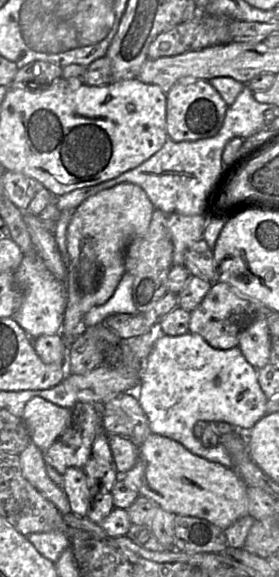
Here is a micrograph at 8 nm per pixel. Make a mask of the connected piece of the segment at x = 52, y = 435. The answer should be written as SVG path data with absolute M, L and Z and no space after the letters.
M35 396L26 403L22 419L29 430L31 442L42 451L46 451L71 424L72 409L58 406L42 397Z

